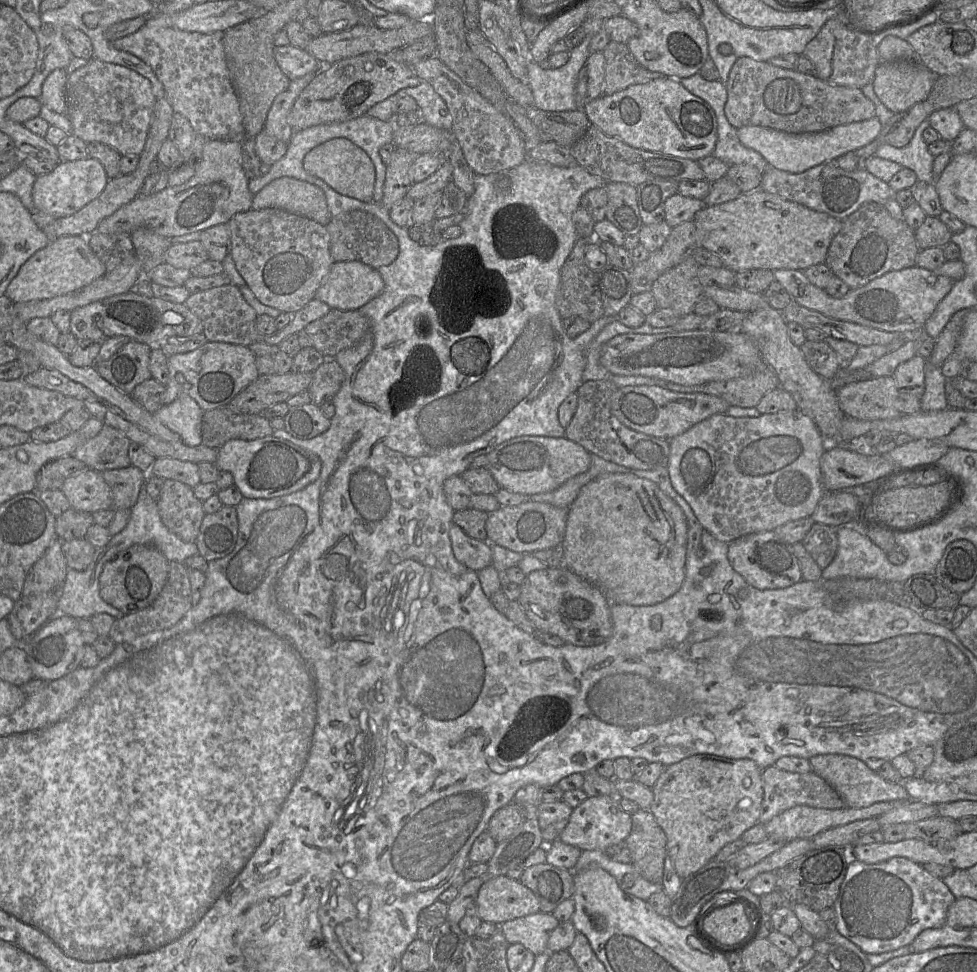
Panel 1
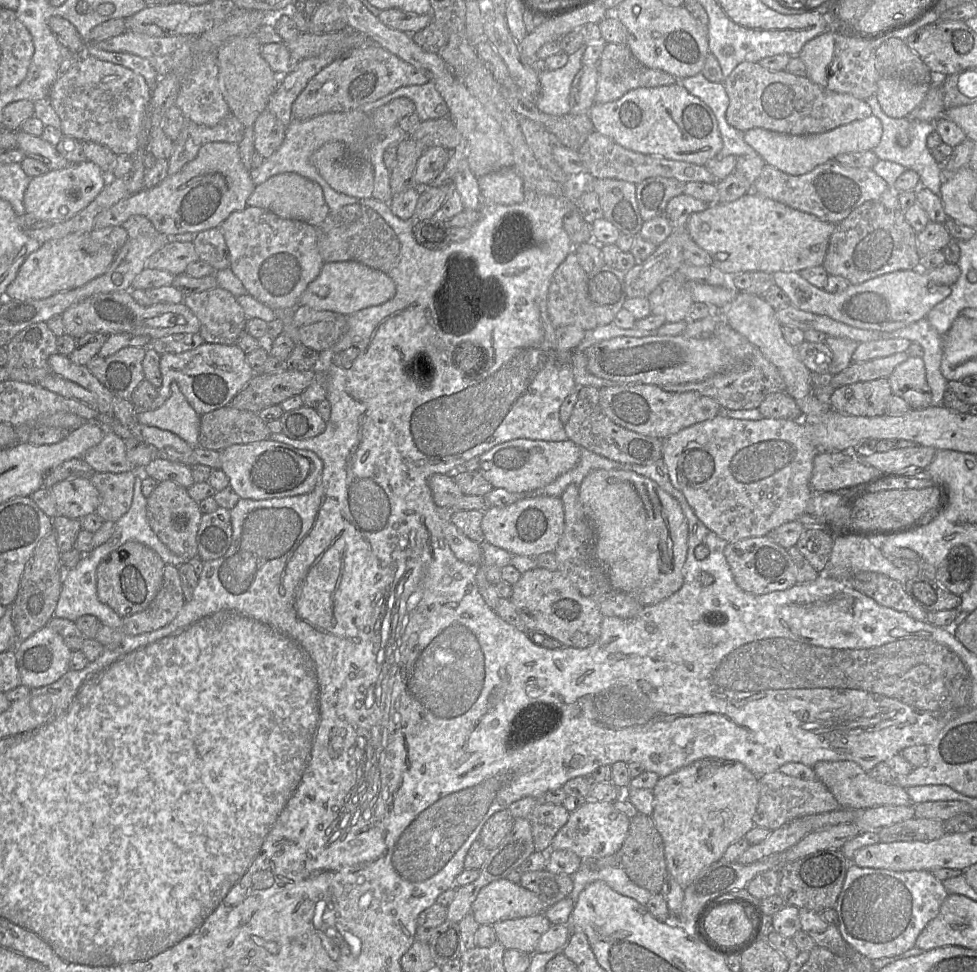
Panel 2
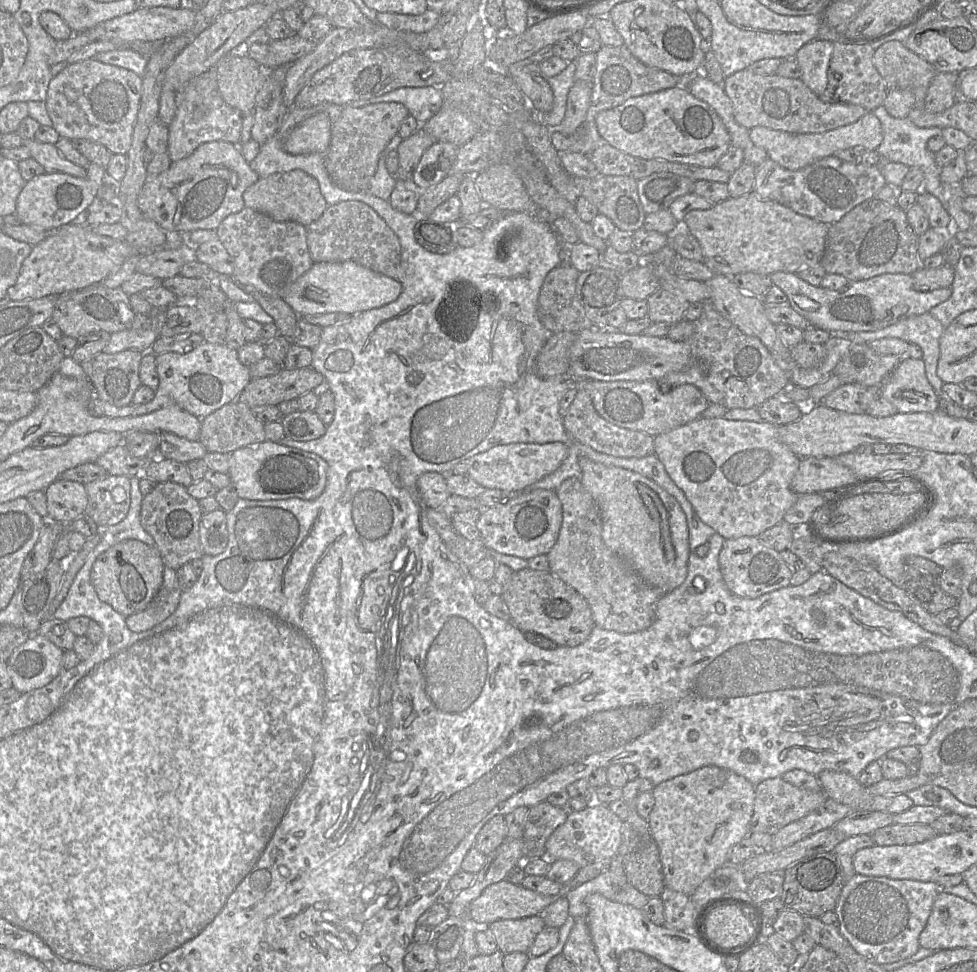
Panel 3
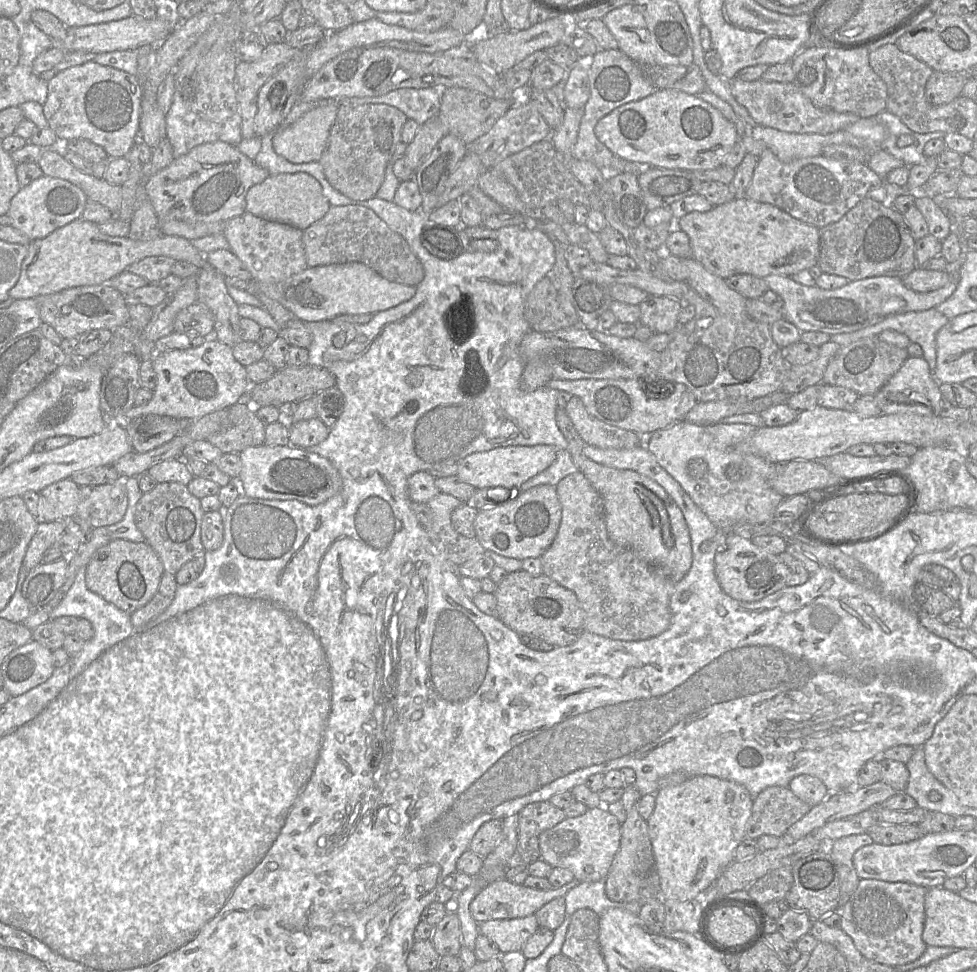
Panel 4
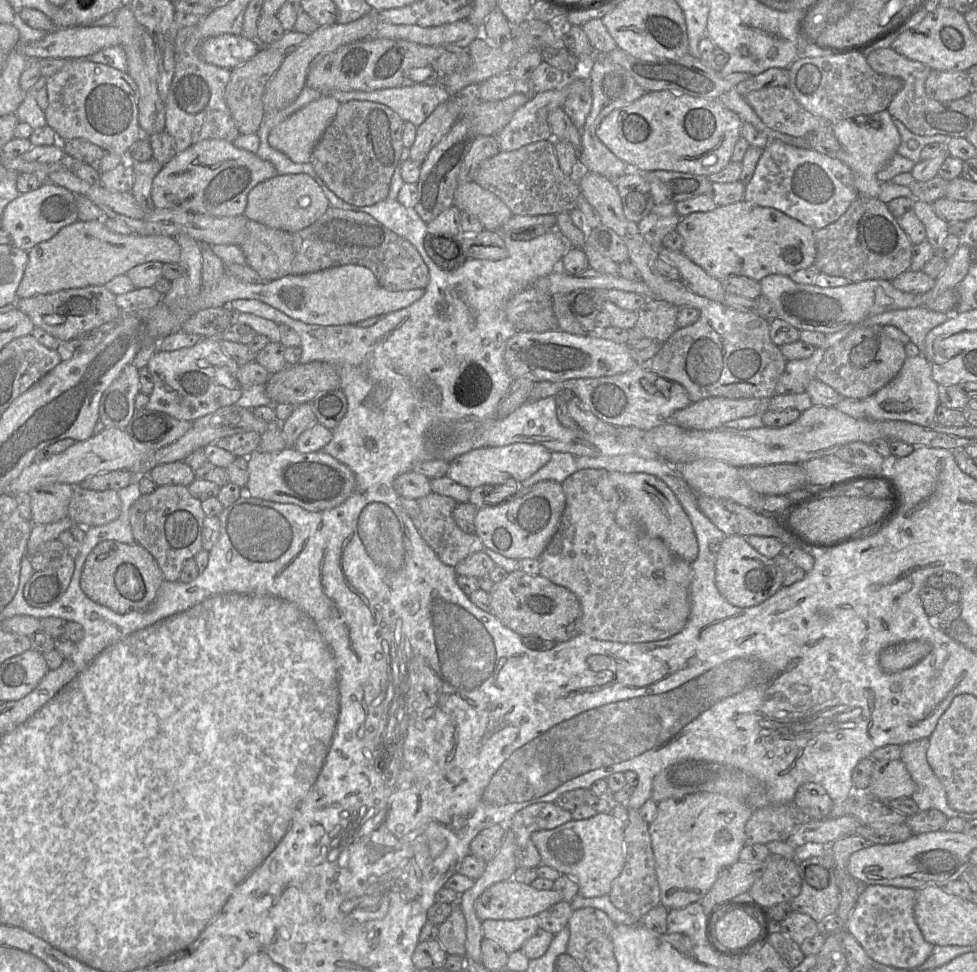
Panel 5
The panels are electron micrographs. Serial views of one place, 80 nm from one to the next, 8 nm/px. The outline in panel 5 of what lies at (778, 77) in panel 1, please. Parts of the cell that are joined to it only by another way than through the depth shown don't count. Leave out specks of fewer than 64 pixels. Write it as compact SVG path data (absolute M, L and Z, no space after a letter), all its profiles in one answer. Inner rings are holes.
M788 86L762 88L742 96L770 129L792 137L805 137L833 123L805 110Z

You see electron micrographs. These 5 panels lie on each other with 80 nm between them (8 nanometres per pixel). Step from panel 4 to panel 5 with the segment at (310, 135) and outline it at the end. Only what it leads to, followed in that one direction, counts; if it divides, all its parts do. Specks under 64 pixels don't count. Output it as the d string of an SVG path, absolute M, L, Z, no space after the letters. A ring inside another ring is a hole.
M322 96L274 127L268 136L270 146L295 163L309 163L312 151L334 119L340 102Z

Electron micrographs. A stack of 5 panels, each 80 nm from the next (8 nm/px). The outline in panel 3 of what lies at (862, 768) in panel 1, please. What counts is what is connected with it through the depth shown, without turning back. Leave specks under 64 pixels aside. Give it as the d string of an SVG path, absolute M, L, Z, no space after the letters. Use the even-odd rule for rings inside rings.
M833 770L817 775L822 791L828 798L850 806L854 811L883 811L891 814L904 812L913 801L904 793L891 796L872 795L857 778Z

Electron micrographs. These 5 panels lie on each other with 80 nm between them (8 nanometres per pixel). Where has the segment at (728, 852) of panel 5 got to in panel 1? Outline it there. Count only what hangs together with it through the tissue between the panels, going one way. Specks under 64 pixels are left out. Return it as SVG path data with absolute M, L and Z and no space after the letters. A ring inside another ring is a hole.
M695 754L665 767L652 787L650 811L666 834L667 855L682 879L759 822L764 797L762 771L750 759L714 754Z

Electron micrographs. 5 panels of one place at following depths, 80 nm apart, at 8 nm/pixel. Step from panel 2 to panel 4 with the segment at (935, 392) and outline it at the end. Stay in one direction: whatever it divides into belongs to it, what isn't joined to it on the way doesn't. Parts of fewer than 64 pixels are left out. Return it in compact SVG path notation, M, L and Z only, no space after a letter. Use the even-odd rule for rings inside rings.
M935 308L924 311L910 311L889 316L883 321L853 332L832 335L831 341L840 346L849 345L859 339L878 336L884 330L895 330L908 336L911 342L920 345L923 358L928 362L931 375L937 363L936 334L949 319Z

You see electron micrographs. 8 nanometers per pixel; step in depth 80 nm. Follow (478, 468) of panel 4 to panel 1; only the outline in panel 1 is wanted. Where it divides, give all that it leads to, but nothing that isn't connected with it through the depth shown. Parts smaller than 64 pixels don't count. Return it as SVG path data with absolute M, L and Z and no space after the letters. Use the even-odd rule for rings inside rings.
M520 436L510 439L488 454L487 469L501 489L531 496L551 492L568 479L586 472L591 454L566 437Z

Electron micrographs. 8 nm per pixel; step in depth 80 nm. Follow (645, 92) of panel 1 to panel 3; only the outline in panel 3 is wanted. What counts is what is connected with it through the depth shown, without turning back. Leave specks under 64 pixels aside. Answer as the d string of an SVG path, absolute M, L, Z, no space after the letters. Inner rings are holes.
M686 86L631 97L596 116L600 136L613 147L642 159L665 160L699 167L715 167L731 147L730 135L719 115L694 97Z

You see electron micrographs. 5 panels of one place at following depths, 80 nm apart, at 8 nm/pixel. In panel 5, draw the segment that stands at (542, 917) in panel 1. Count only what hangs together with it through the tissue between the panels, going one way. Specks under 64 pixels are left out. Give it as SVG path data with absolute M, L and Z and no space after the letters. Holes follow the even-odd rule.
M537 916L515 920L482 921L483 937L496 942L507 954L520 950L539 928Z

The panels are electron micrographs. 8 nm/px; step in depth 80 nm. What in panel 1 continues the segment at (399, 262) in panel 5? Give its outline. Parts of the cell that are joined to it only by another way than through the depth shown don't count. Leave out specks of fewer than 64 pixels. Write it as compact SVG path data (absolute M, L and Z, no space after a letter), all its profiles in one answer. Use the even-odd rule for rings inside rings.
M353 210L331 217L325 225L330 235L330 254L334 262L359 261L376 270L391 264L399 254L399 242L395 234L376 216L361 210Z

